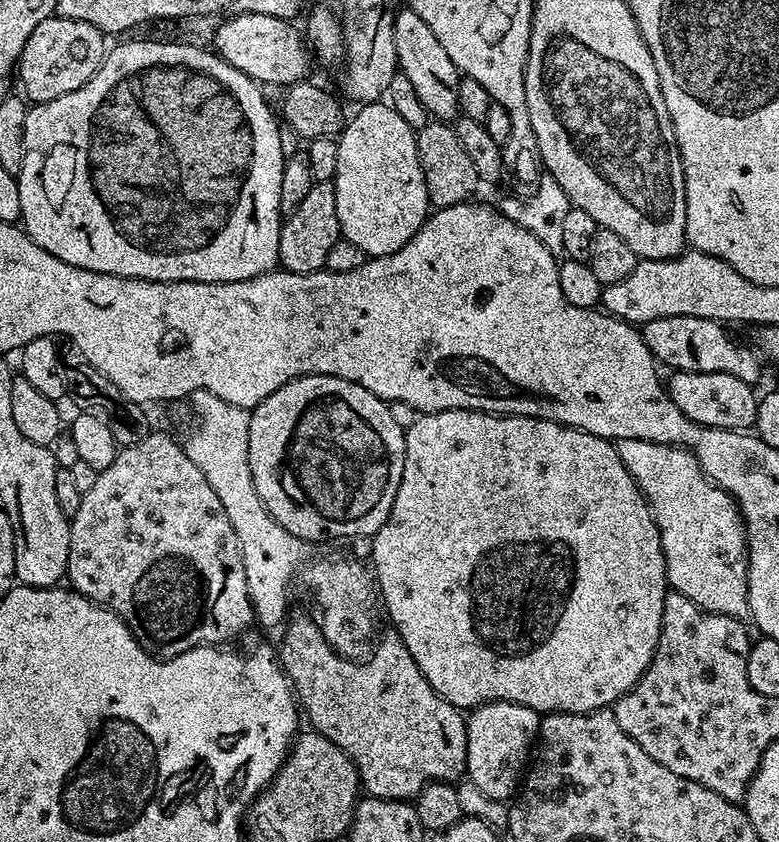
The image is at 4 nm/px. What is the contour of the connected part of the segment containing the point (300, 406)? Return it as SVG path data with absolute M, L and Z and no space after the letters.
M298 376L286 382L286 386L274 390L274 394L270 394L270 398L263 400L257 408L251 409L248 439L250 474L254 478L254 490L258 490L258 498L262 498L266 510L278 522L278 526L286 526L290 534L309 542L324 540L327 536L375 536L377 530L386 522L392 509L394 494L398 494L398 482L402 482L405 425L396 421L396 416L391 410L393 411L385 401L370 394L370 390L366 390L361 384L337 376Z

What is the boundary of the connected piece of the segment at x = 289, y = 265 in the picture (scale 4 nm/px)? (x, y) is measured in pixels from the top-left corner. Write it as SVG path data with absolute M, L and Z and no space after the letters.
M332 180L313 183L310 194L302 198L298 210L294 210L294 214L290 214L281 223L278 242L279 267L286 272L321 271L326 262L326 254L334 247L334 242L338 239L341 239L341 234L335 183Z

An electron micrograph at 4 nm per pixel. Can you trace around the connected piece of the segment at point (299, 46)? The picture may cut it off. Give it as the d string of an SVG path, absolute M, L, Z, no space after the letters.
M232 14L225 24L216 28L214 51L261 86L297 84L309 75L308 67L313 67L314 60L301 29L299 32L296 26L291 20L270 18L270 14Z

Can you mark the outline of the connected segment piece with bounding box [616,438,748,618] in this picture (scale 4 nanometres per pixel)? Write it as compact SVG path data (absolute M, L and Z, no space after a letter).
M626 438L616 444L616 452L622 458L622 466L630 470L634 482L646 498L658 526L669 589L690 598L690 602L707 612L743 617L748 610L748 535L744 533L744 520L731 494L713 484L700 468L694 454L683 446Z

